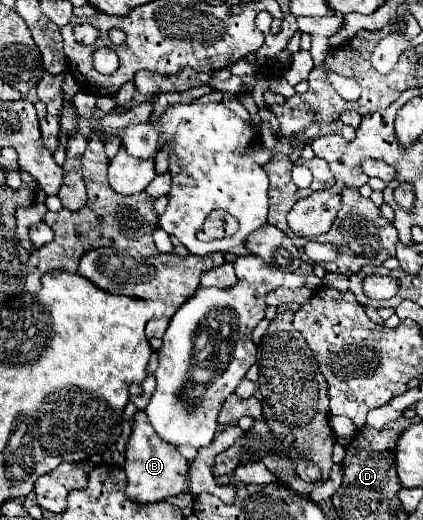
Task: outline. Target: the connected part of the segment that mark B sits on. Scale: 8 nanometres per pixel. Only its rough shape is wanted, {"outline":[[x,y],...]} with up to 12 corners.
{"outline":[[138,410],[126,446],[126,498],[188,490],[188,462]]}

